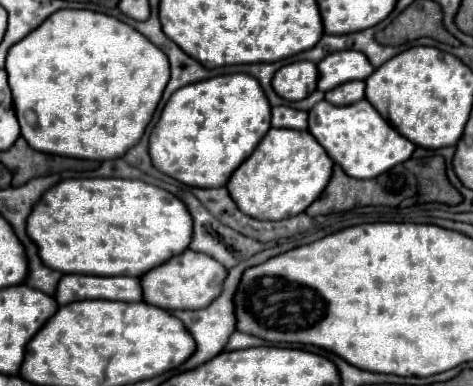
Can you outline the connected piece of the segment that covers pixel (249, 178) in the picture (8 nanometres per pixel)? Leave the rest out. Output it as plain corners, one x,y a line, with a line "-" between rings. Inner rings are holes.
270,129
254,153
232,173
226,189
238,209
254,219
280,221
306,211
330,181
334,161
308,131

